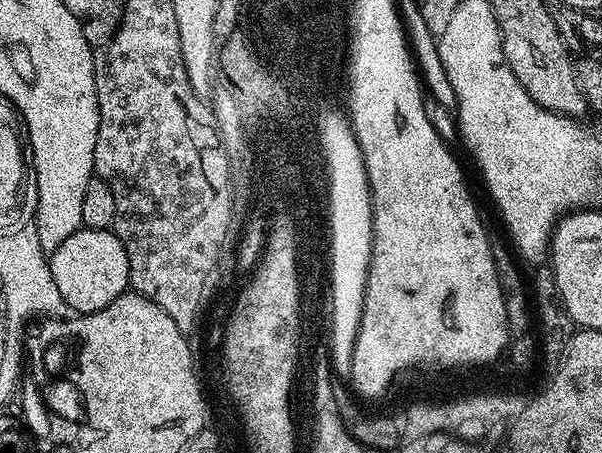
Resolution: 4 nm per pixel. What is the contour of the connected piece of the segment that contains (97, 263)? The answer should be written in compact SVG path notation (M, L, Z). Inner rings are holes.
M84 227L70 233L70 237L66 237L66 241L58 245L58 249L50 252L48 264L54 277L54 285L58 285L58 293L62 293L66 305L73 312L100 311L110 305L110 301L125 294L130 287L126 249L116 232L111 229L99 231Z

